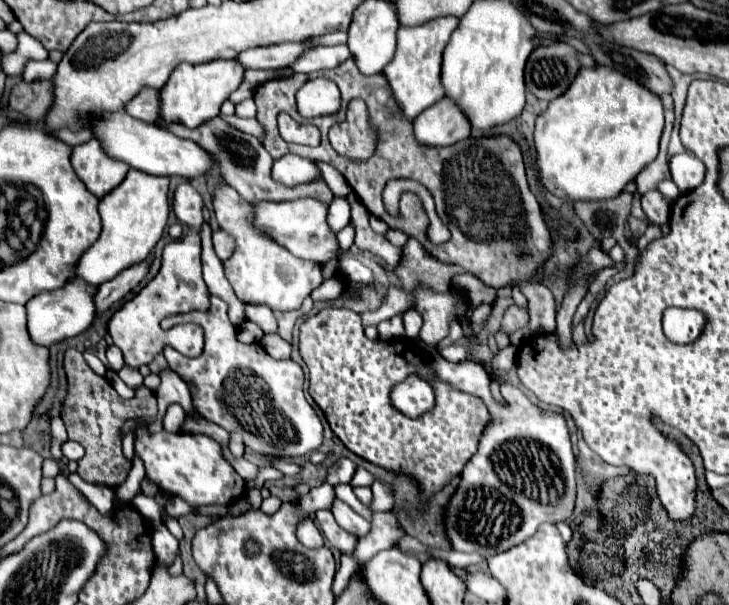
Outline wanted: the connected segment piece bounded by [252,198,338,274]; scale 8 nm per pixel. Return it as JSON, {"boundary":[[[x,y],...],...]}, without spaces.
{"boundary":[[[298,198],[292,202],[252,202],[252,210],[254,210],[252,224],[256,224],[260,232],[272,236],[272,240],[288,248],[294,256],[316,260],[316,264],[320,264],[320,274],[322,263],[337,258],[338,241],[326,224],[328,212],[326,204],[314,198]]]}

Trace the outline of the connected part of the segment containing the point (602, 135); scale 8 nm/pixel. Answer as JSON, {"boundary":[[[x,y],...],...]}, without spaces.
{"boundary":[[[606,66],[582,68],[568,92],[552,100],[548,110],[536,120],[534,144],[536,144],[536,168],[542,186],[562,198],[574,202],[596,202],[618,198],[626,184],[632,182],[656,156],[664,130],[664,108],[660,98],[636,84],[632,78],[610,70]]]}

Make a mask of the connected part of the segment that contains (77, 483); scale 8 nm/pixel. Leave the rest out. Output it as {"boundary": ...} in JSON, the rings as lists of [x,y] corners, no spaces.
{"boundary":[[[69,473],[68,480],[98,509],[103,515],[111,515],[113,510],[112,488],[85,482],[75,473]]]}

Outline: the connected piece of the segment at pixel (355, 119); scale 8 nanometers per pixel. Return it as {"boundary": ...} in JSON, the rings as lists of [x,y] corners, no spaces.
{"boundary":[[[352,100],[346,110],[346,118],[330,128],[330,144],[338,154],[364,161],[374,153],[376,132],[372,132],[368,122],[366,104],[362,100]]]}

